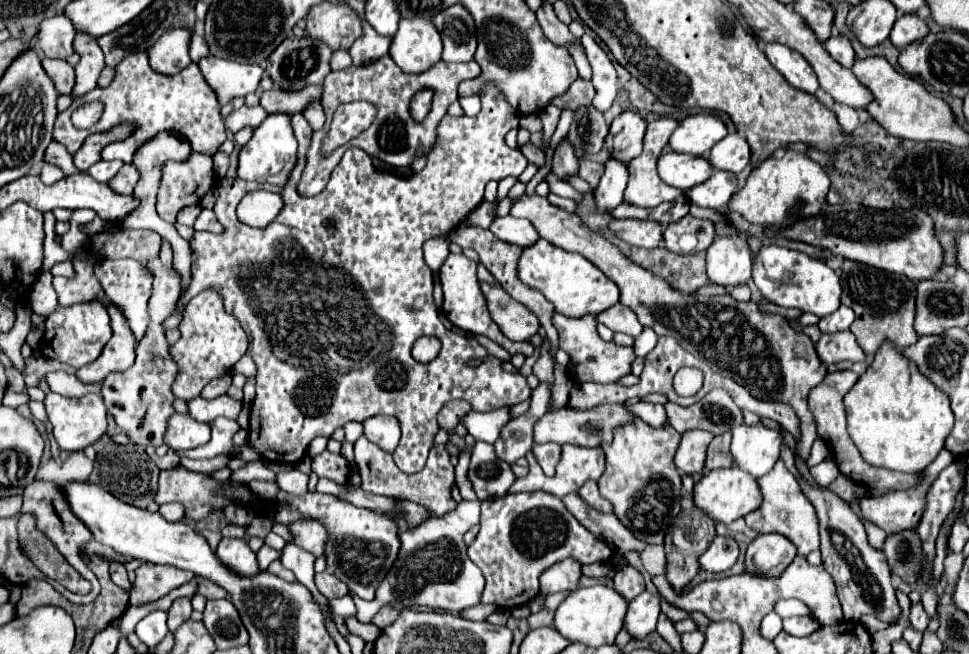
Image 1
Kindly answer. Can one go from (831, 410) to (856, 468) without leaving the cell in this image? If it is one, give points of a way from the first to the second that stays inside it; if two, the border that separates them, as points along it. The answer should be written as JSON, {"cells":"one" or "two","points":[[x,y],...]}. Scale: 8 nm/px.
{"cells":"one","points":[[838,445]]}

